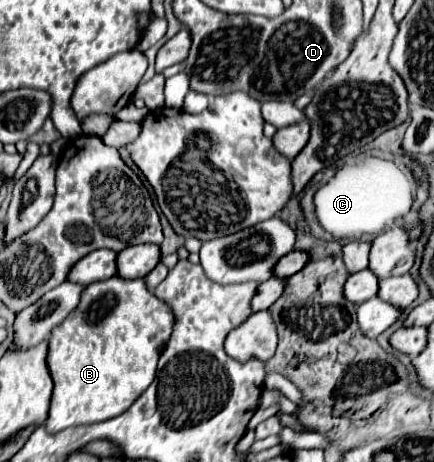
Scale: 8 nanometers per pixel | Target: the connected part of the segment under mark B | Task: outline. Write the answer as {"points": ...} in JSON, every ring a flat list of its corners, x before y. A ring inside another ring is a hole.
{"points":[[113,276,109,280,89,284,83,290,79,306,65,318,65,322,55,326,49,338,47,364,55,388,49,418,45,420,45,430,49,434,55,434,69,426,95,424,123,414,153,382,159,354,169,342,173,324,173,310,147,290,145,280,123,280,119,276]]}

